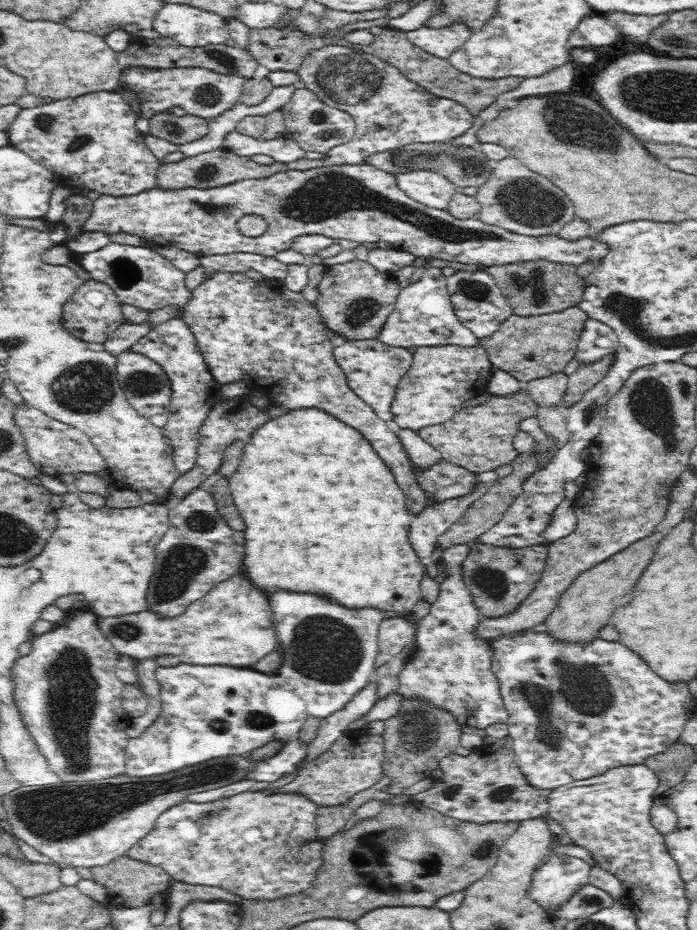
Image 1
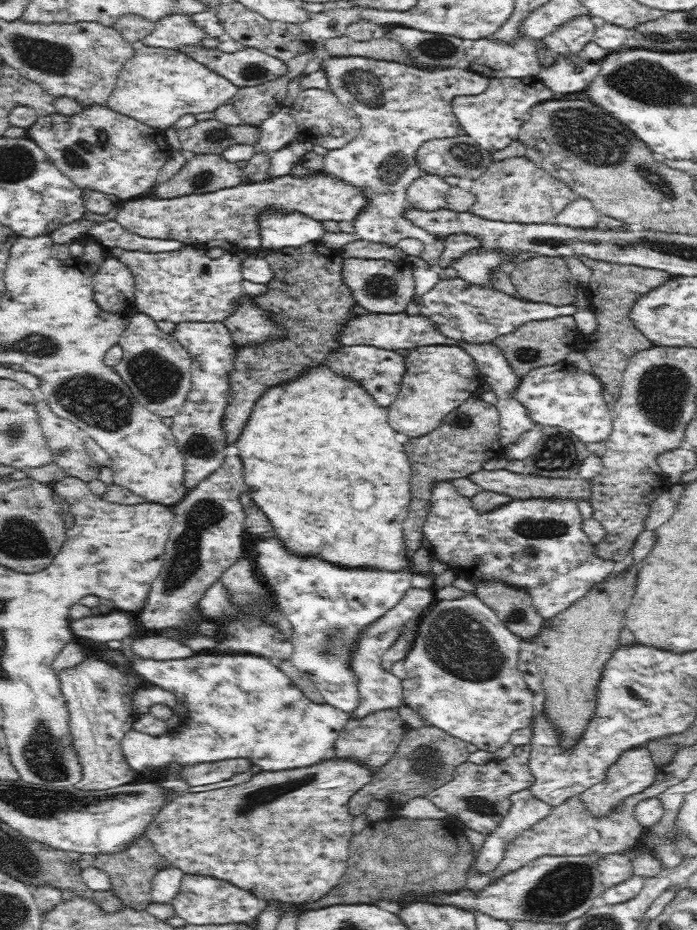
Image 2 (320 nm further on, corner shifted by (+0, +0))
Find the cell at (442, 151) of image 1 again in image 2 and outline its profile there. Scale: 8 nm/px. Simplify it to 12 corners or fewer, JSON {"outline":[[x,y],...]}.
{"outline":[[468,136],[424,142],[426,172],[478,178],[490,151]]}

